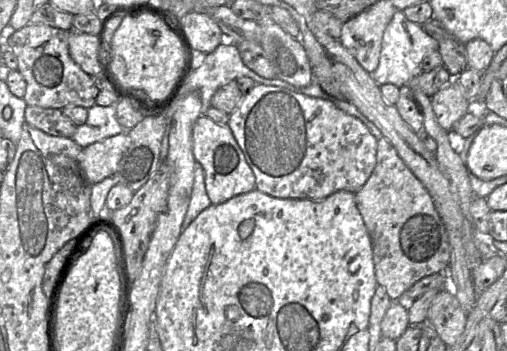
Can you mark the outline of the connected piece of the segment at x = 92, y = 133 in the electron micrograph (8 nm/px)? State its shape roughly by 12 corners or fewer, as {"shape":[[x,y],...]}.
{"shape":[[95,104],[72,139],[82,148],[128,131],[116,104]]}

